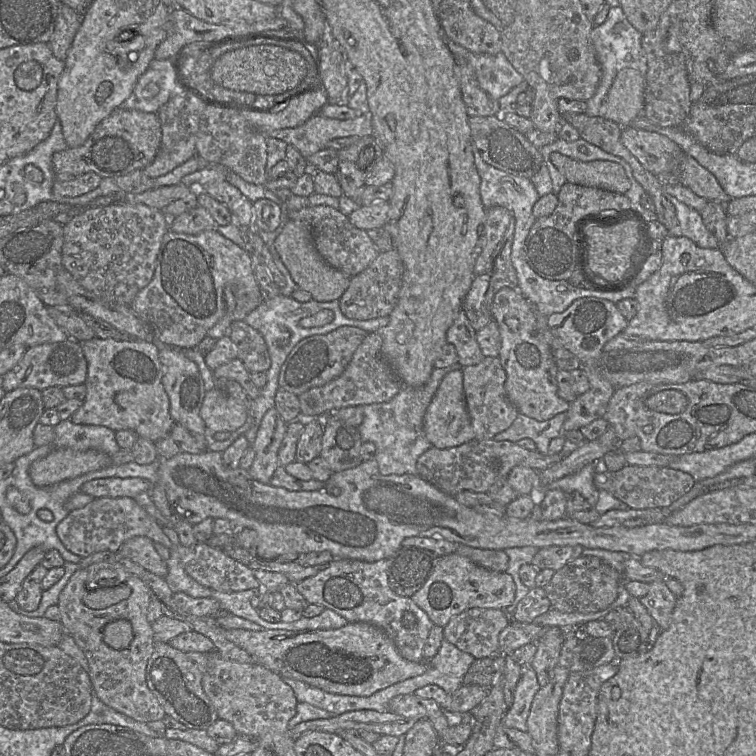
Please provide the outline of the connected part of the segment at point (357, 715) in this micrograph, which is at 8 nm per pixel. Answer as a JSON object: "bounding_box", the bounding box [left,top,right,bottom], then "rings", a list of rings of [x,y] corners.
{"bounding_box":[289,710,421,739],"rings":[[[357,710],[333,715],[331,718],[301,722],[289,730],[296,739],[308,731],[340,734],[346,730],[374,732],[379,735],[405,735],[421,717],[404,717],[390,711]]]}

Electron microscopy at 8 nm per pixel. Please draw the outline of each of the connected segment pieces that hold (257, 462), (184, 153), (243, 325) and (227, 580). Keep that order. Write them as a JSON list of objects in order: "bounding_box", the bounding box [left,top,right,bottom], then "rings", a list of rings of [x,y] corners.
[{"bounding_box":[247,407,287,484],"rings":[[[275,407],[269,409],[261,423],[254,442],[251,444],[255,458],[247,470],[257,481],[270,484],[271,478],[279,464],[278,452],[286,433],[287,423]]]},{"bounding_box":[143,93,206,178],"rings":[[[191,93],[177,95],[162,105],[157,112],[162,128],[162,140],[154,160],[143,171],[151,178],[163,176],[191,159],[196,154],[196,135],[206,104]]]},{"bounding_box":[227,320,271,372],"rings":[[[244,320],[231,323],[227,335],[236,347],[236,355],[246,369],[252,372],[267,372],[271,365],[266,342],[259,331]]]},{"bounding_box":[175,543,261,593],"rings":[[[205,543],[190,547],[180,544],[175,549],[186,573],[207,588],[226,593],[261,590],[253,570],[226,555],[222,549]]]}]

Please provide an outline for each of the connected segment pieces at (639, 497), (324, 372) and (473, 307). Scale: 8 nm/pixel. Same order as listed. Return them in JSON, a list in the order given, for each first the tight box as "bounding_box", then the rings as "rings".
[{"bounding_box":[594,464,695,509],"rings":[[[626,464],[616,472],[596,472],[594,484],[624,502],[631,509],[666,508],[689,492],[695,484],[693,477],[669,467],[635,466]]]},{"bounding_box":[279,326,368,396],"rings":[[[342,326],[327,334],[313,335],[298,342],[287,356],[279,374],[279,387],[299,396],[311,388],[323,386],[339,377],[354,352],[368,335],[354,326]]]},{"bounding_box":[462,217,518,331],"rings":[[[511,217],[492,254],[487,272],[474,278],[463,301],[462,309],[476,331],[481,330],[493,319],[491,306],[494,295],[503,287],[518,287],[517,273],[511,262],[514,228],[515,220]]]}]

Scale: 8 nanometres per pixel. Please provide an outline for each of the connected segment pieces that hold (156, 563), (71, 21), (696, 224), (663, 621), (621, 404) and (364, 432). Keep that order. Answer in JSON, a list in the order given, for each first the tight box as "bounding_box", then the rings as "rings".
[{"bounding_box":[119,536,168,578],"rings":[[[136,536],[125,541],[119,552],[121,557],[130,559],[161,578],[168,574],[166,562],[157,553],[154,542],[148,537]]]},{"bounding_box":[49,4,82,61],"rings":[[[66,4],[59,8],[54,31],[49,41],[53,55],[64,61],[73,39],[81,25],[82,14]]]},{"bounding_box":[668,194,719,249],"rings":[[[669,194],[668,199],[675,208],[678,220],[675,227],[668,229],[669,235],[687,237],[701,248],[715,249],[719,247],[718,241],[705,226],[699,212]]]},{"bounding_box":[640,581,676,631],"rings":[[[665,581],[650,583],[647,594],[640,598],[660,631],[669,627],[676,600]]]},{"bounding_box":[604,382,653,442],"rings":[[[639,382],[616,389],[610,398],[604,418],[615,431],[619,442],[636,436],[636,403],[653,386]]]},{"bounding_box":[358,362,462,475],"rings":[[[457,362],[444,368],[434,368],[429,381],[421,387],[404,386],[398,394],[390,401],[361,405],[364,413],[362,423],[358,426],[362,441],[373,442],[376,446],[374,459],[378,463],[378,469],[381,475],[402,475],[402,474],[417,474],[416,463],[417,459],[425,451],[430,449],[432,444],[427,440],[423,430],[423,419],[427,407],[432,401],[440,382],[445,376],[445,369],[451,367],[451,370],[461,370],[462,365]]]}]

